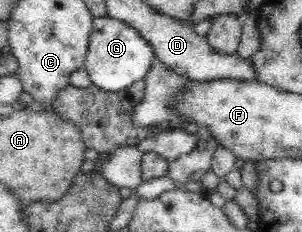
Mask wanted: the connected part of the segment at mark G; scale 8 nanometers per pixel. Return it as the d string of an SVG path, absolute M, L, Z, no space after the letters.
M111 17L95 18L89 31L88 51L82 69L88 75L90 82L97 90L119 92L132 86L135 82L144 80L150 71L154 50L146 43L140 33L127 23Z

